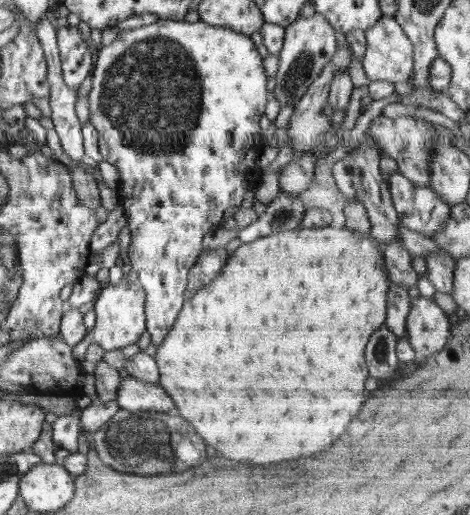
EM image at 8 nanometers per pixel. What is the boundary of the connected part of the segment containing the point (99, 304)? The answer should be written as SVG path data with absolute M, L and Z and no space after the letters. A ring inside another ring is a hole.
M121 281L116 284L107 283L94 302L95 322L88 334L72 346L72 352L76 352L76 361L83 362L86 348L89 344L96 343L103 352L118 351L121 348L136 345L140 336L147 330L147 292L136 281Z

